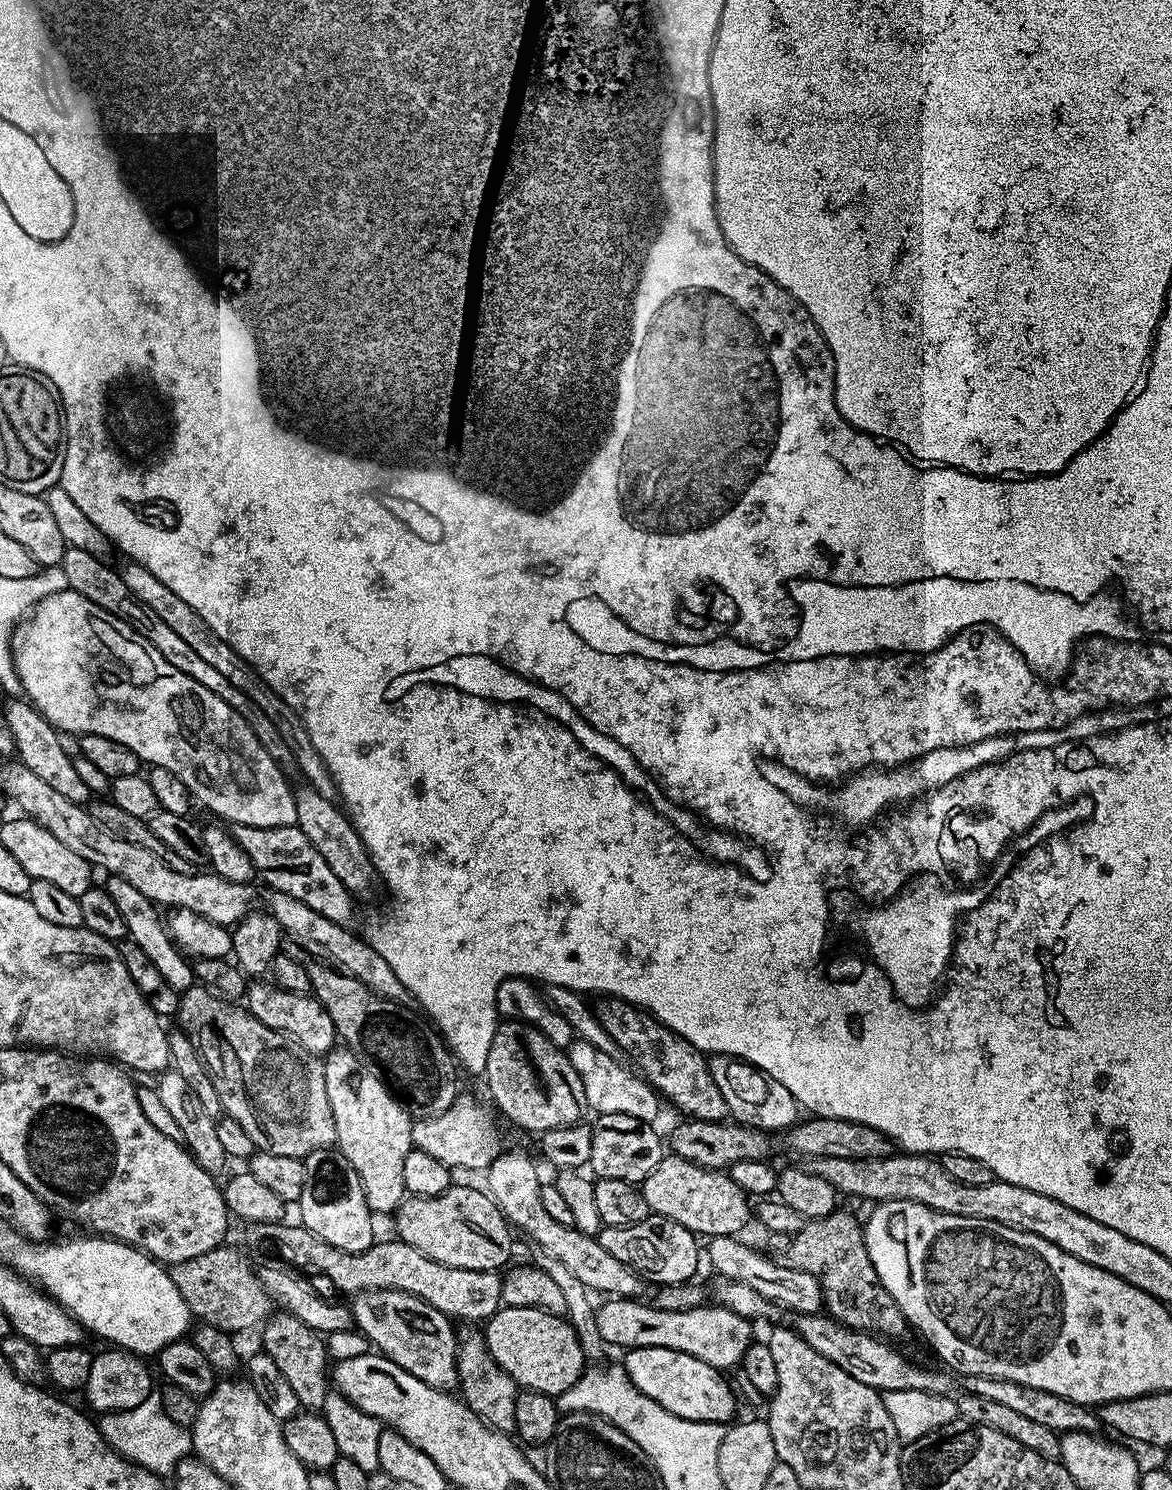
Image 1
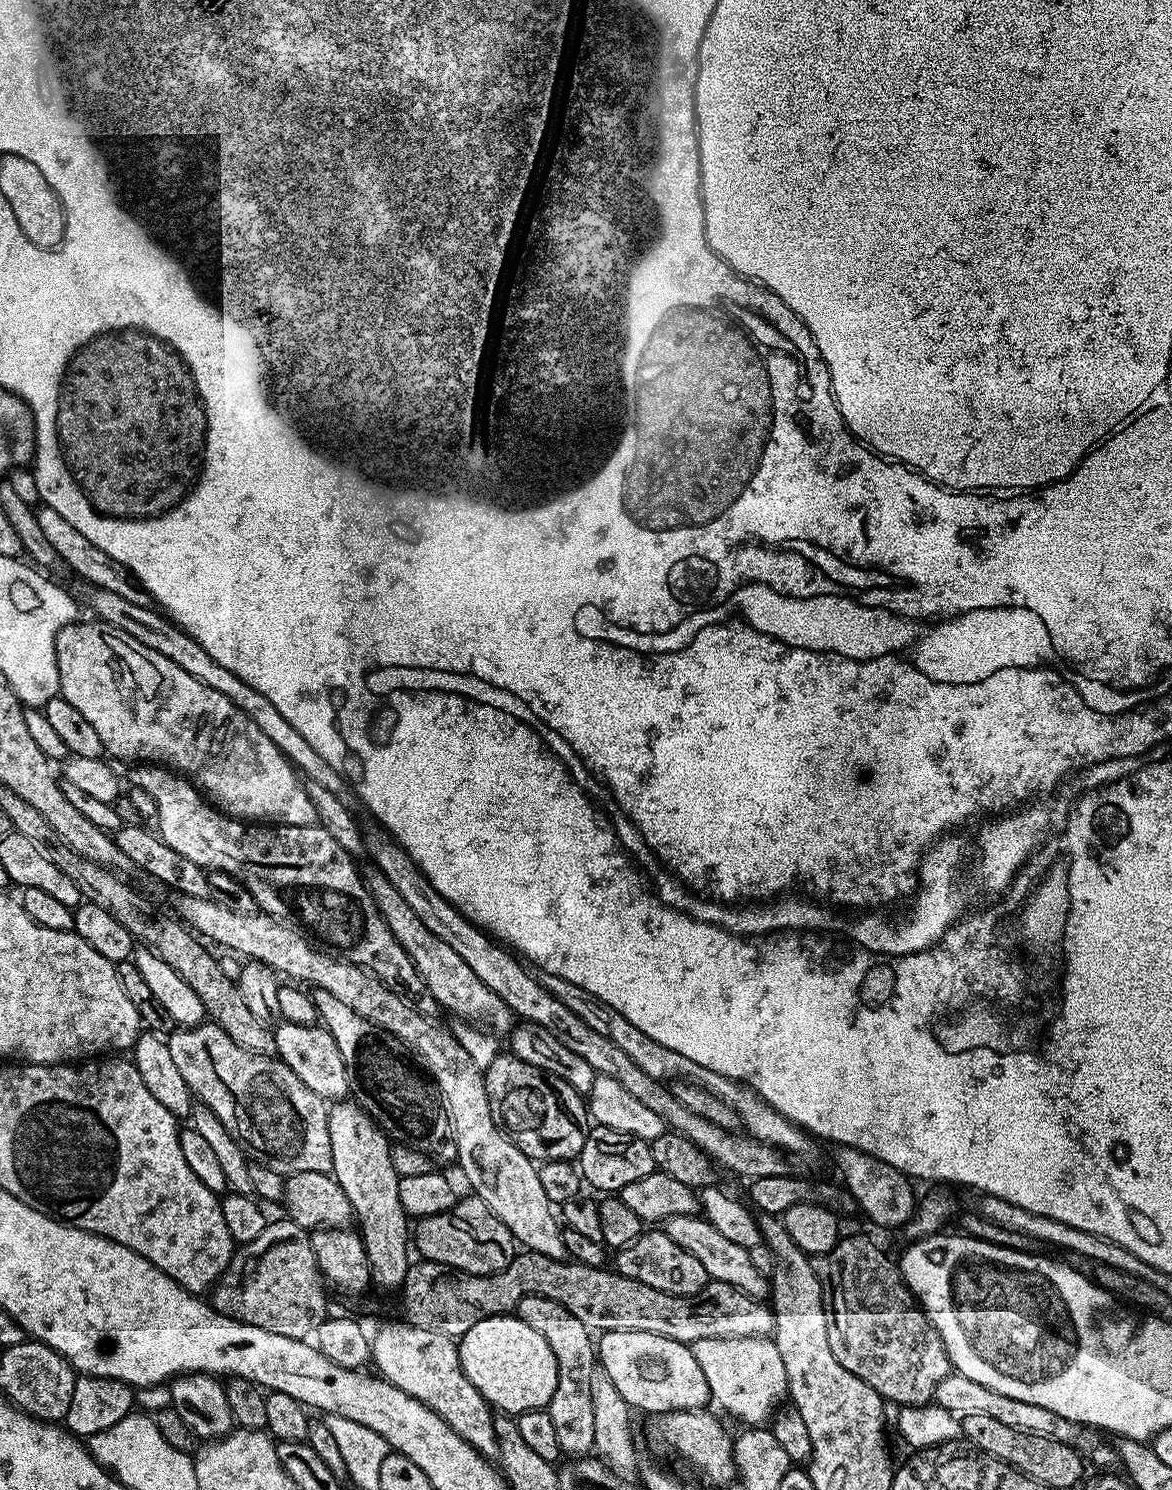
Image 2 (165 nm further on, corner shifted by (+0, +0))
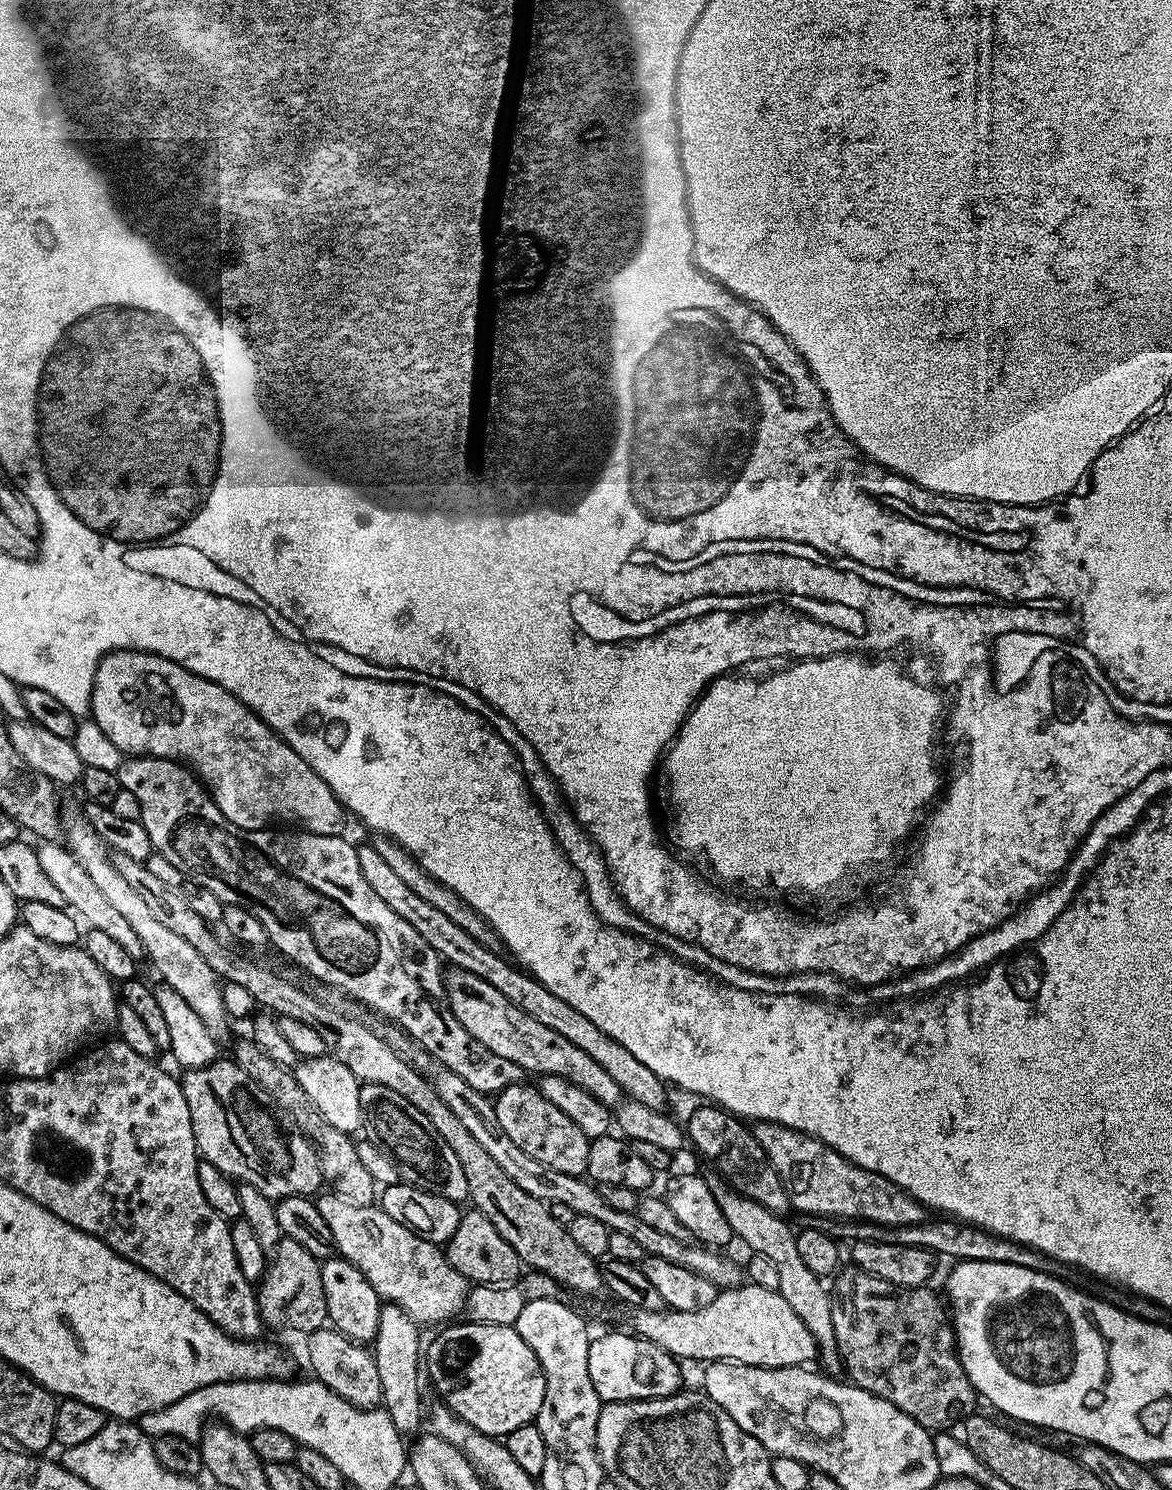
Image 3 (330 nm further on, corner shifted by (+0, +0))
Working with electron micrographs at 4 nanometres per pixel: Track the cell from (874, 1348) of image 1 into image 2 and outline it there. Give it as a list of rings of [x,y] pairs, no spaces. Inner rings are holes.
[[[953,1371],[942,1382],[938,1382],[935,1403],[940,1407],[950,1410],[958,1417],[969,1416],[970,1414],[987,1414],[990,1418],[995,1418],[997,1422],[1003,1422],[1013,1430],[1022,1430],[1030,1434],[1039,1436],[1049,1436],[1066,1446],[1075,1448],[1077,1452],[1083,1454],[1089,1461],[1097,1464],[1097,1469],[1108,1470],[1113,1463],[1117,1463],[1115,1447],[1111,1443],[1103,1444],[1099,1440],[1097,1433],[1093,1429],[1083,1425],[1070,1422],[1062,1418],[1062,1414],[1054,1414],[1054,1410],[1046,1410],[1046,1406],[1034,1406],[1034,1402],[1018,1402],[1018,1398],[1006,1398],[1006,1394],[998,1394],[998,1390],[990,1390],[986,1386],[973,1382],[971,1378],[966,1378],[961,1372]]]

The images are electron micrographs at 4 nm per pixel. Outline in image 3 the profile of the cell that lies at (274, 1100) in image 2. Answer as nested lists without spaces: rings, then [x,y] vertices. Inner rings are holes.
[[[218,1058],[213,1064],[189,1068],[183,1075],[180,1085],[186,1098],[186,1106],[190,1106],[196,1150],[203,1159],[214,1162],[214,1166],[218,1166],[218,1170],[222,1170],[222,1174],[233,1181],[262,1190],[262,1194],[266,1194],[273,1202],[285,1200],[288,1196],[311,1197],[321,1191],[318,1158],[311,1142],[296,1131],[291,1123],[286,1122],[280,1109],[269,1101],[266,1090],[262,1090],[262,1086],[258,1086],[258,1082],[254,1082],[254,1078],[246,1074],[246,1070],[239,1068],[235,1059]]]

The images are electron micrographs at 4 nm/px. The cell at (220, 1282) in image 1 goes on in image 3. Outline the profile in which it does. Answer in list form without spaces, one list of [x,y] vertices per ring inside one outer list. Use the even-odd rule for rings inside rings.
[[[281,1239],[276,1251],[267,1261],[258,1284],[256,1300],[260,1304],[260,1319],[269,1329],[289,1328],[292,1332],[307,1334],[325,1327],[328,1320],[326,1294],[322,1294],[321,1261],[310,1254],[298,1242]]]

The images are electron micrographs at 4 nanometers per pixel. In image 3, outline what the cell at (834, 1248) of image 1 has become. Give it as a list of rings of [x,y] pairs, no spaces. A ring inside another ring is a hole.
[[[851,1270],[852,1272],[848,1272],[844,1277],[840,1280],[840,1300],[838,1296],[838,1303],[833,1307],[832,1310],[832,1321],[834,1322],[834,1334],[836,1335],[836,1350],[840,1354],[840,1359],[842,1361],[843,1367],[846,1369],[848,1367],[848,1372],[850,1375],[851,1383],[855,1384],[857,1388],[864,1388],[867,1392],[872,1392],[878,1398],[882,1398],[886,1402],[890,1402],[894,1406],[898,1406],[898,1410],[902,1410],[906,1414],[910,1414],[910,1418],[914,1418],[914,1422],[918,1422],[922,1425],[923,1428],[929,1430],[948,1430],[953,1426],[952,1423],[959,1421],[961,1418],[965,1416],[973,1415],[977,1411],[976,1408],[976,1400],[978,1401],[978,1393],[975,1388],[973,1388],[971,1382],[968,1381],[968,1375],[964,1373],[964,1368],[960,1365],[960,1354],[956,1351],[956,1333],[954,1331],[954,1325],[950,1319],[949,1309],[946,1307],[945,1301],[943,1299],[940,1300],[935,1296],[934,1293],[931,1292],[931,1287],[925,1286],[922,1288],[896,1288],[890,1282],[882,1282],[882,1278],[874,1278],[870,1274],[866,1274],[865,1272],[859,1270]]]

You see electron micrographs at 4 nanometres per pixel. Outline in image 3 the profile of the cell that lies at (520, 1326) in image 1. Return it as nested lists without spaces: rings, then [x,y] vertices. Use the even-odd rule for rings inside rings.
[[[471,1322],[453,1323],[444,1326],[432,1340],[432,1345],[426,1348],[426,1376],[432,1379],[439,1399],[445,1408],[462,1418],[474,1430],[483,1436],[503,1438],[509,1436],[518,1426],[533,1423],[542,1410],[542,1398],[546,1390],[544,1375],[540,1369],[538,1358],[534,1358],[534,1350],[522,1342],[515,1327],[507,1324],[474,1324]]]

